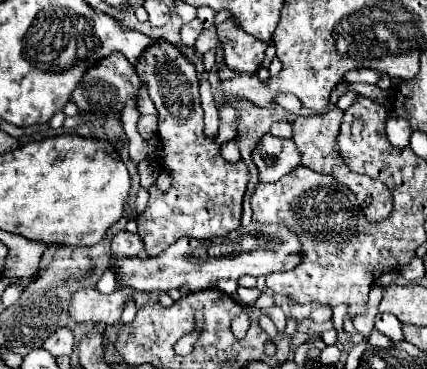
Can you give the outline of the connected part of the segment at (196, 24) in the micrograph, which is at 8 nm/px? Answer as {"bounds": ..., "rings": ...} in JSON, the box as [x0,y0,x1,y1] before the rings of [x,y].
{"bounds":[181,19,203,47],"rings":[[[193,19],[191,23],[185,23],[183,29],[181,29],[181,39],[183,39],[183,45],[191,47],[195,43],[195,39],[199,37],[199,33],[203,31],[203,25],[199,19]]]}

